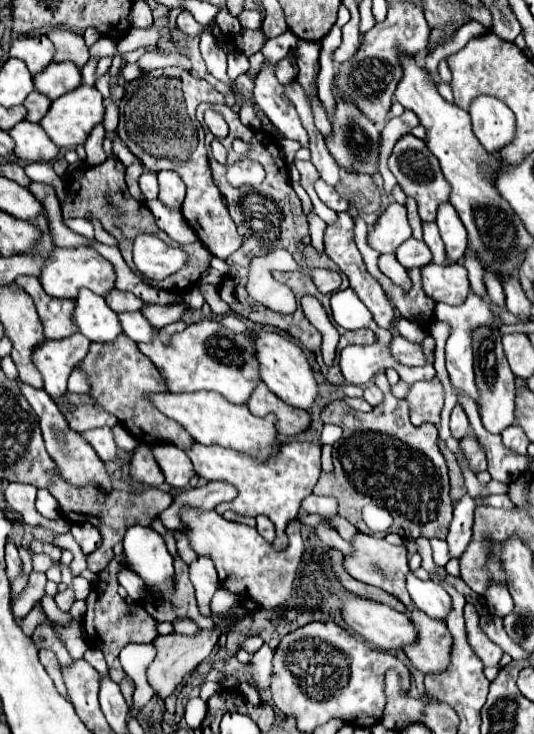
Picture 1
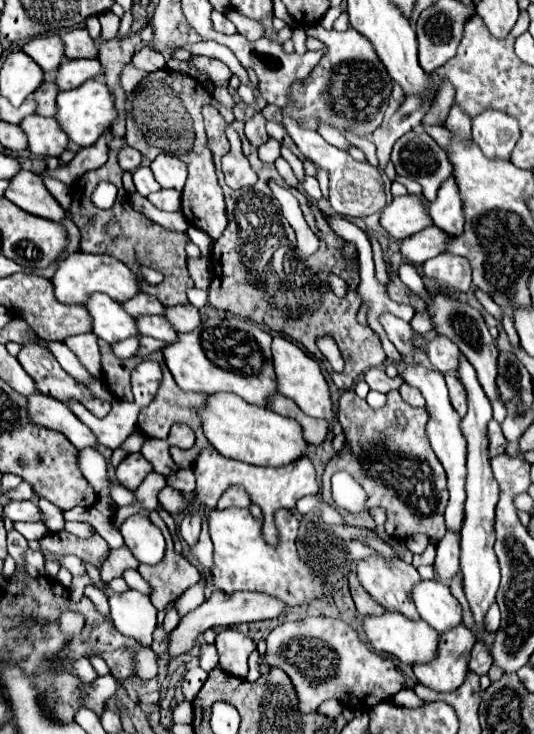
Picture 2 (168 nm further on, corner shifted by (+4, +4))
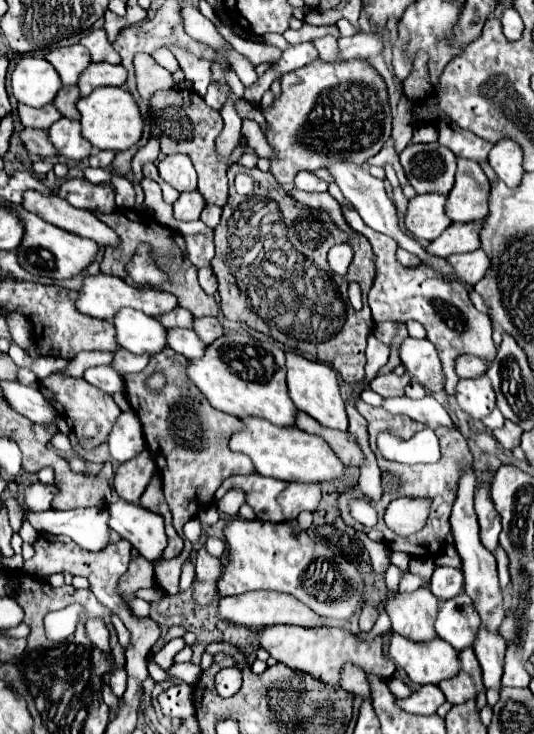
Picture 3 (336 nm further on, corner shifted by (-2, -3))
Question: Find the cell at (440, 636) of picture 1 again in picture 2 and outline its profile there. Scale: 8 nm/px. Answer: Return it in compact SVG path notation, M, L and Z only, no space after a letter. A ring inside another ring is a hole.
M456 625L452 631L440 633L438 639L440 645L436 659L428 663L416 663L412 669L422 685L434 691L454 691L462 685L468 673L470 649L476 643L476 637L464 625Z

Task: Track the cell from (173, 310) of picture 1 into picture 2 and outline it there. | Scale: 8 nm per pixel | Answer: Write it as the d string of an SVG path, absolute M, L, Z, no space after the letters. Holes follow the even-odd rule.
M186 303L186 305L176 305L176 307L166 307L164 309L164 317L172 323L172 327L178 333L184 331L192 331L200 325L200 313L194 305Z

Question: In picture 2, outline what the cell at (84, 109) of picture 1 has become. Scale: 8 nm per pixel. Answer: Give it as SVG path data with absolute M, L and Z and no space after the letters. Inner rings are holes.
M90 79L84 85L72 89L72 91L62 91L58 93L56 99L56 119L60 123L60 127L64 129L64 133L68 135L68 139L72 143L76 143L78 147L90 147L96 143L96 139L112 127L112 123L116 121L116 111L114 111L114 103L112 103L112 95L108 91L108 87L102 81Z

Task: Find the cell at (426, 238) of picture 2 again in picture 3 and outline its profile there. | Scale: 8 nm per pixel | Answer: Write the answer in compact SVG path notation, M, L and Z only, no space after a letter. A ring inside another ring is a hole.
M482 218L480 222L454 222L444 234L440 234L436 240L432 240L428 244L428 252L434 256L442 256L448 258L450 254L460 254L460 252L474 252L480 248L480 230L482 230L482 222L486 218Z

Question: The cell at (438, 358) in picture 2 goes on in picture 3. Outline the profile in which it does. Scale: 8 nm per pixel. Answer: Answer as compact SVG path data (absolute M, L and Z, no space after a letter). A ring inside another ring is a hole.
M462 354L460 358L456 358L456 374L460 378L478 378L488 370L488 362L472 356L472 354Z

